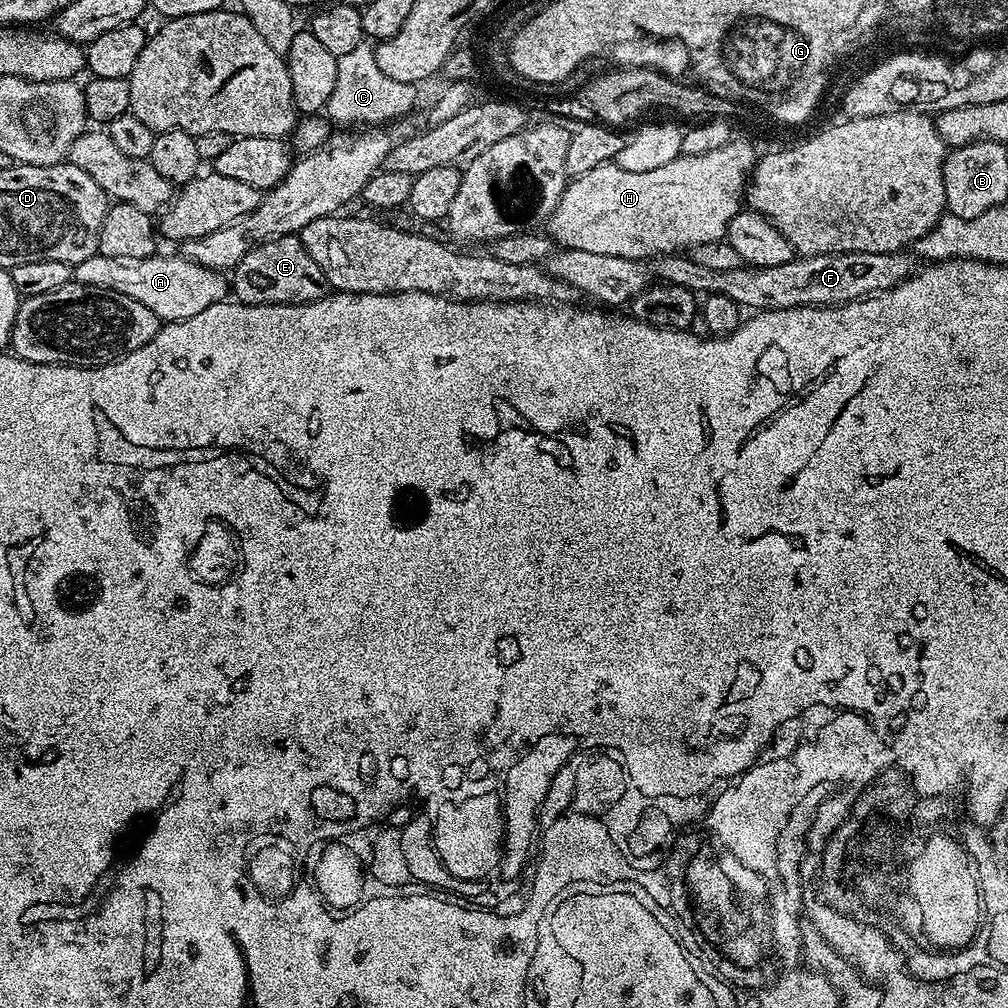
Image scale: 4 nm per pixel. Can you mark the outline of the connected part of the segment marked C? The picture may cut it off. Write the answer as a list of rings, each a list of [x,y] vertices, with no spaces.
[[[371,43],[359,44],[354,46],[354,50],[350,50],[350,54],[338,56],[336,65],[338,78],[334,82],[334,94],[330,94],[330,102],[326,109],[329,121],[372,126],[407,117],[404,115],[415,106],[417,85],[397,82],[395,78],[382,74]]]

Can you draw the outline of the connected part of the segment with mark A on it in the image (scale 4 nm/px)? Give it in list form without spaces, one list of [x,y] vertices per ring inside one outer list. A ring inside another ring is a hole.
[[[97,254],[75,265],[74,280],[78,284],[126,294],[134,298],[134,302],[142,302],[142,306],[147,306],[162,322],[194,318],[194,314],[206,310],[206,306],[221,303],[230,292],[230,280],[223,271],[187,260],[182,254],[146,258],[110,258]]]

